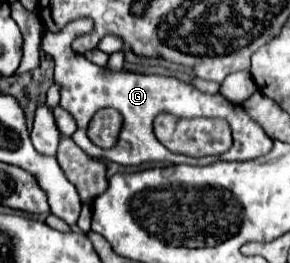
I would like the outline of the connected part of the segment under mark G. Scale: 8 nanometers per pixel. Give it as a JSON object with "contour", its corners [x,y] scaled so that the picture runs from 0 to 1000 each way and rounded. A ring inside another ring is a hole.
{"contour":[[[279,68],[231,91],[210,125],[148,125],[148,186],[169,202],[190,232],[190,308],[210,323],[210,384],[203,399],[231,414],[259,460],[266,498],[252,506],[252,536],[321,605],[369,605],[410,627],[486,627],[486,620],[590,620],[590,627],[721,627],[741,612],[838,612],[838,605],[879,605],[914,582],[928,582],[941,536],[914,513],[893,468],[866,460],[852,430],[838,430],[838,407],[783,384],[762,354],[721,361],[672,338],[659,316],[638,316],[610,293],[576,285],[479,285],[459,270],[383,270],[355,262],[314,232],[300,232],[290,209],[259,202],[245,186],[245,160],[272,133],[310,125],[321,114],[321,80],[307,68]],[[390,407],[424,437],[424,498],[410,506],[410,536],[383,567],[341,567],[328,559],[300,521],[300,475],[314,445],[334,430],[334,414]],[[548,430],[590,430],[624,452],[666,452],[666,445],[776,445],[803,498],[803,559],[769,589],[734,597],[645,597],[617,582],[590,582],[576,559],[548,544],[548,529],[528,506],[528,460]]]}

